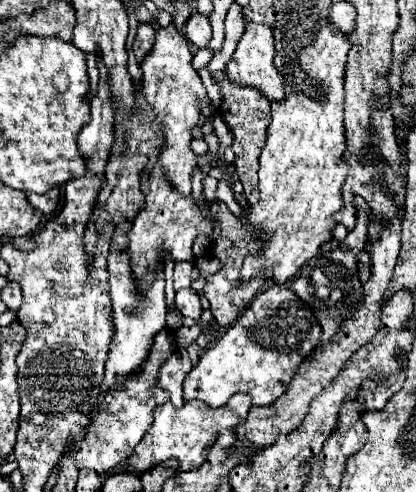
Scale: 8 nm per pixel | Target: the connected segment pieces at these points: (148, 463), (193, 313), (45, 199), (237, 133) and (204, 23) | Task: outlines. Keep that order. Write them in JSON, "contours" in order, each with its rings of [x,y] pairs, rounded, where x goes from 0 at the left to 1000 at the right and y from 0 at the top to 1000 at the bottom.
{"contours":[[[[567,801],[548,813],[548,821],[538,821],[534,829],[500,829],[500,821],[490,817],[447,817],[438,829],[423,829],[413,817],[385,821],[370,833],[370,858],[365,866],[351,874],[346,890],[337,894],[337,902],[327,907],[317,931],[313,931],[313,959],[322,963],[341,963],[356,951],[365,951],[370,943],[389,943],[394,935],[423,927],[433,935],[433,951],[428,955],[466,955],[481,951],[481,943],[490,943],[490,927],[500,927],[500,911],[510,911],[510,902],[519,898],[524,882],[534,874],[553,874],[572,862],[582,862],[596,846],[606,829],[606,809],[587,805],[587,801]]],[[[438,585],[423,593],[423,626],[442,638],[442,642],[457,642],[466,650],[481,646],[486,638],[486,618],[481,618],[481,606],[471,598],[471,589],[462,585]]],[[[125,382],[125,386],[115,386],[111,394],[77,394],[77,390],[67,390],[63,398],[67,398],[72,415],[77,415],[82,423],[91,423],[96,431],[106,431],[106,435],[120,435],[120,431],[139,419],[139,407],[144,407],[139,382]]],[[[519,150],[519,167],[534,179],[534,211],[529,211],[529,232],[538,248],[553,256],[563,272],[558,305],[563,305],[563,346],[572,354],[572,366],[587,374],[587,386],[611,386],[620,378],[620,317],[630,297],[639,293],[639,260],[649,252],[649,207],[635,199],[635,191],[615,179],[596,175],[572,175],[558,171],[548,159],[534,159]]],[[[466,24],[447,45],[447,73],[471,98],[490,98],[510,77],[510,53],[500,33]]]]}

